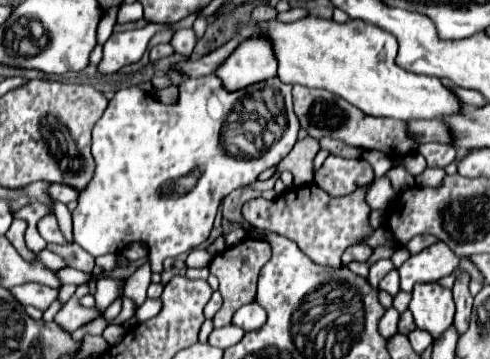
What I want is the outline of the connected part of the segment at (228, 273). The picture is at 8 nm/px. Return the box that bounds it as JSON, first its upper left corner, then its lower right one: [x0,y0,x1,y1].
[209,237,271,327]

